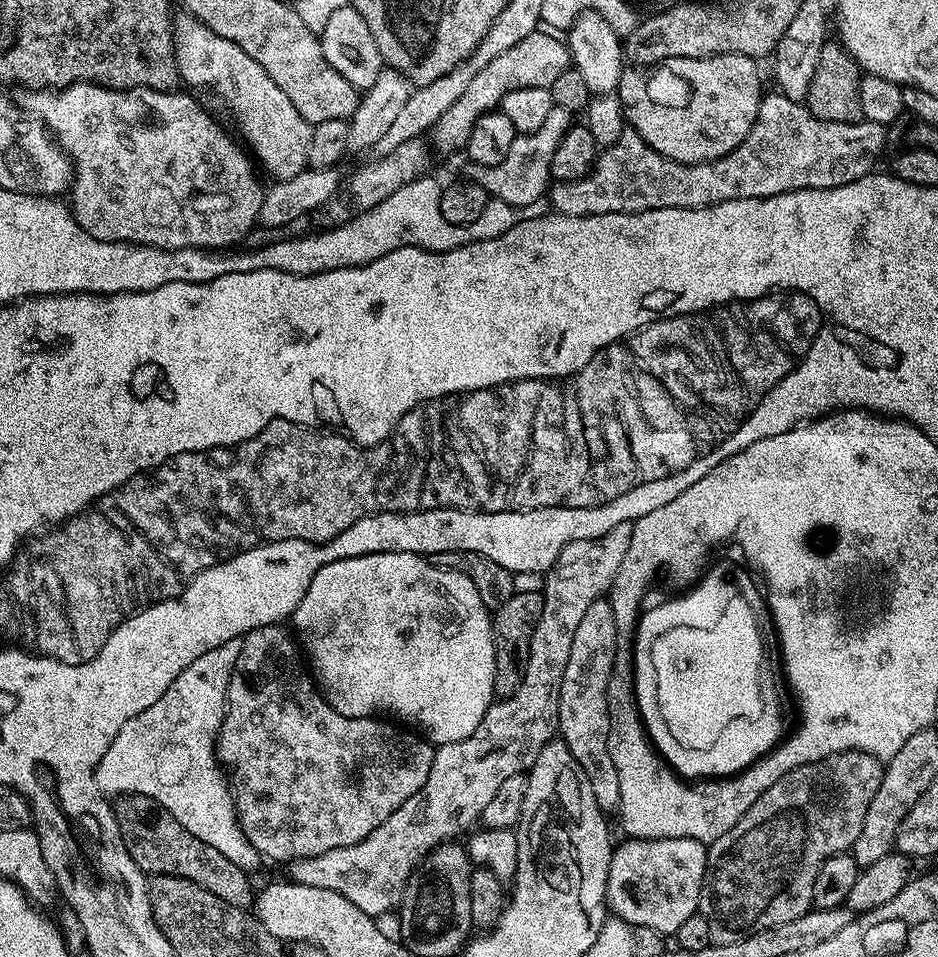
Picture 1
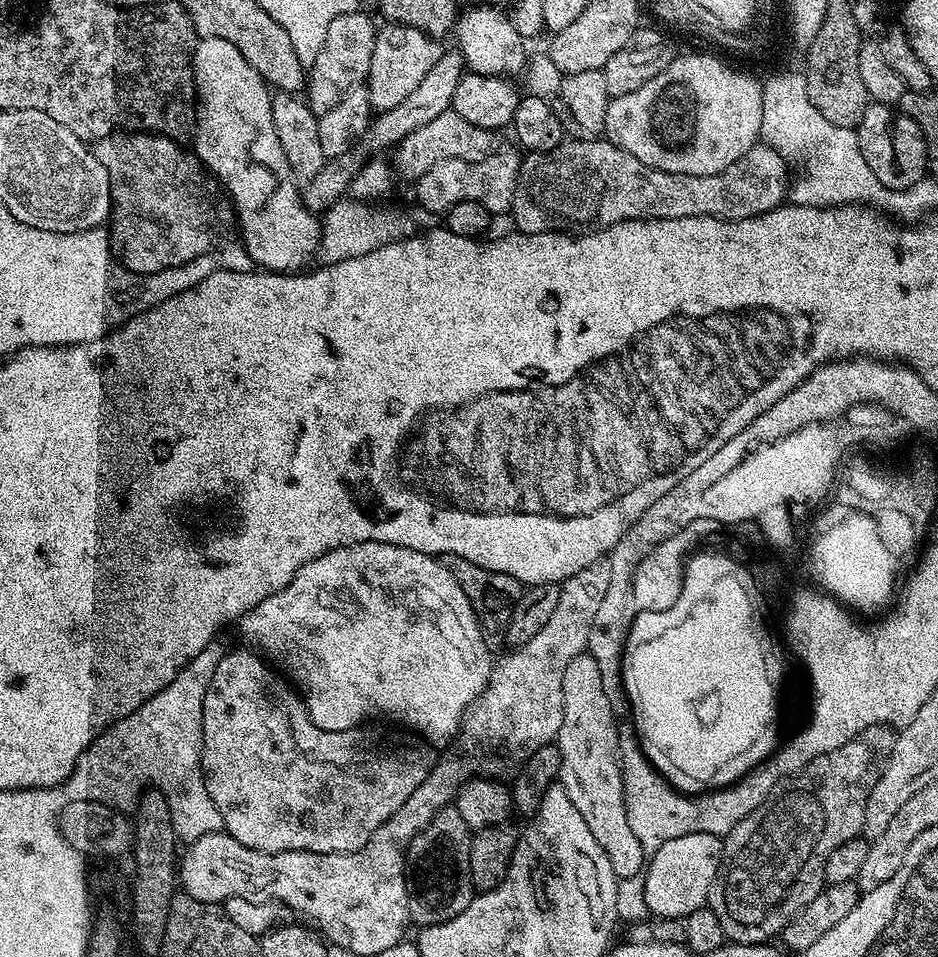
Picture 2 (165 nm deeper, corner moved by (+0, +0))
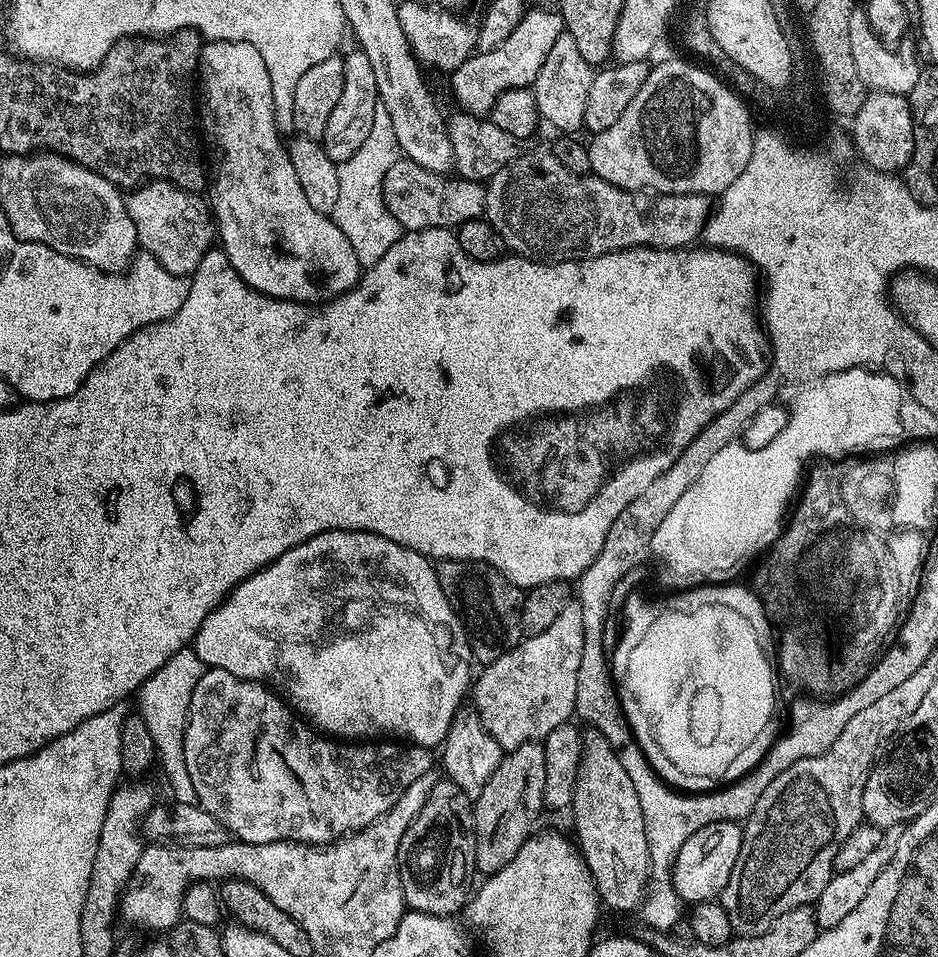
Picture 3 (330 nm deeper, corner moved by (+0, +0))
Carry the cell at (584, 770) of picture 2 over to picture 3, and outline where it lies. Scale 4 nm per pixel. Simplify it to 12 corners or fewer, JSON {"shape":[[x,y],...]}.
{"shape":[[584,732],[570,815],[603,907],[635,913],[654,872],[630,774]]}

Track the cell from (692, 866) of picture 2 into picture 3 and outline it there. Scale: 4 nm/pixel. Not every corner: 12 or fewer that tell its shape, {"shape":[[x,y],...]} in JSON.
{"shape":[[710,822],[682,842],[672,884],[692,904],[730,882],[743,827]]}

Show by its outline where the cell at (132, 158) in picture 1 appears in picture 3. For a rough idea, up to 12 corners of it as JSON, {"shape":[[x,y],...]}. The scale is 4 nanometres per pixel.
{"shape":[[168,180],[127,193],[137,245],[191,277],[217,239],[209,201]]}

